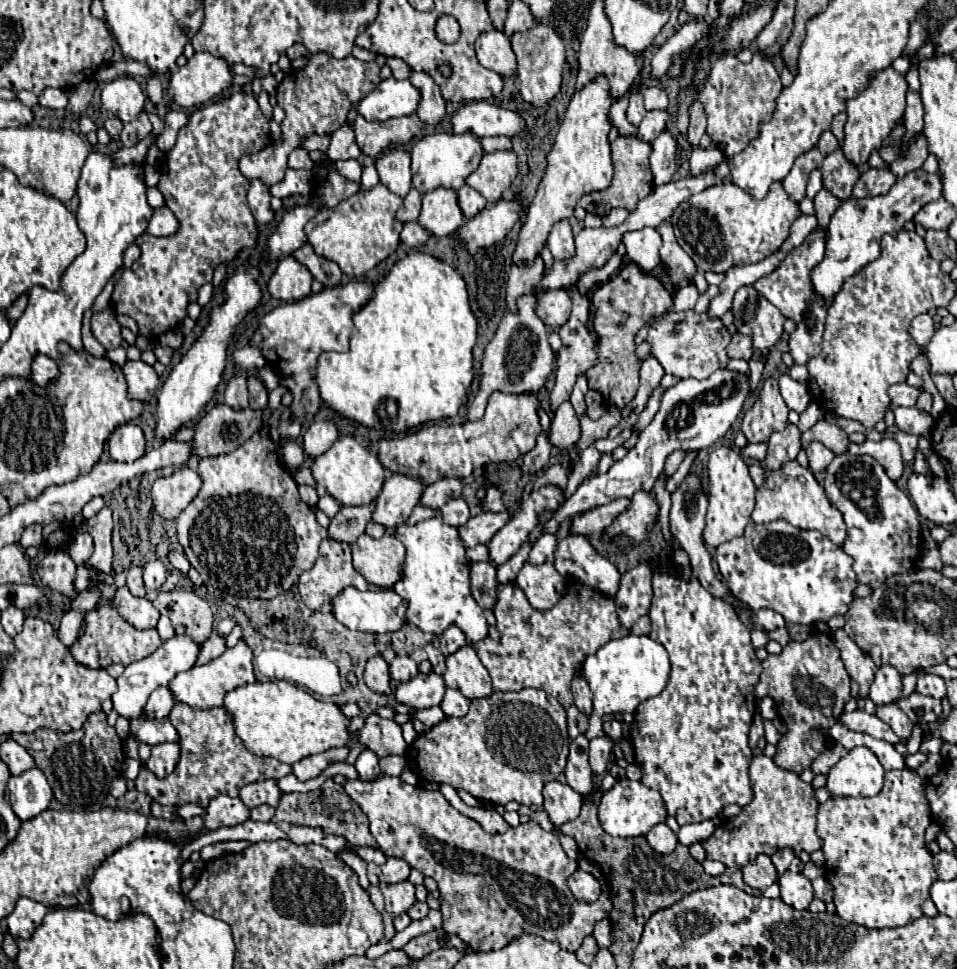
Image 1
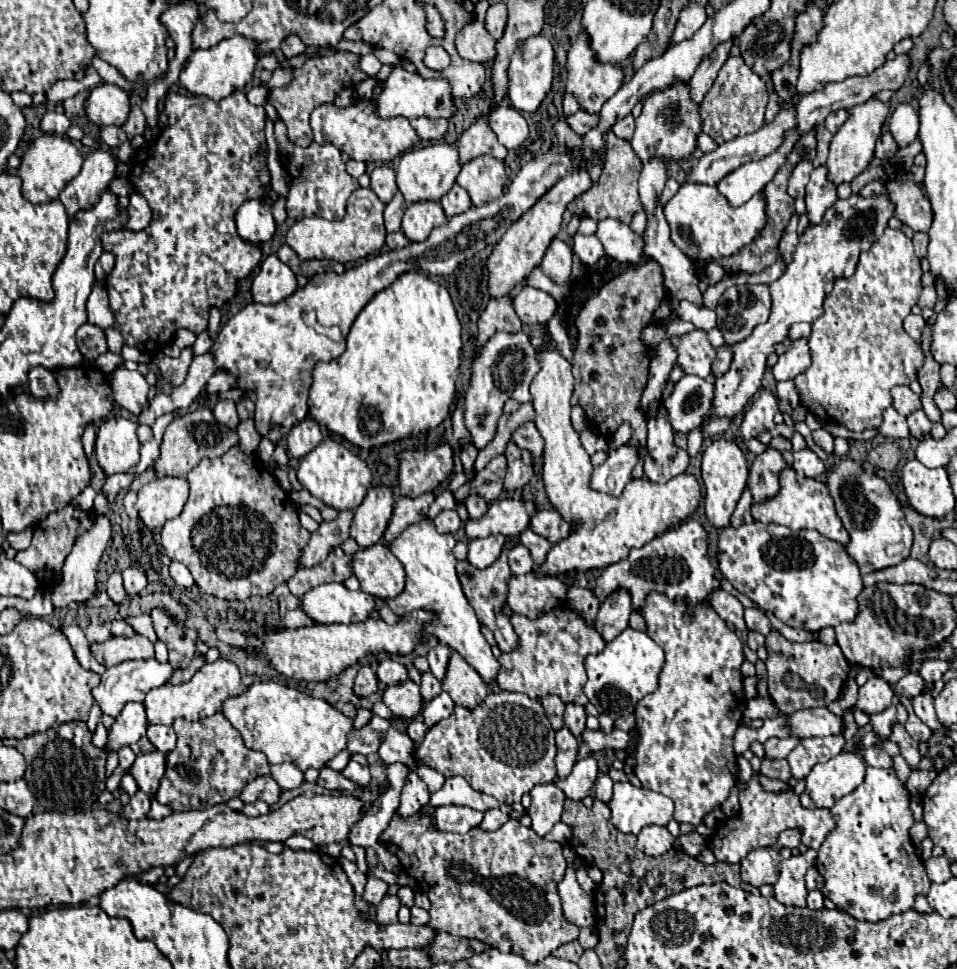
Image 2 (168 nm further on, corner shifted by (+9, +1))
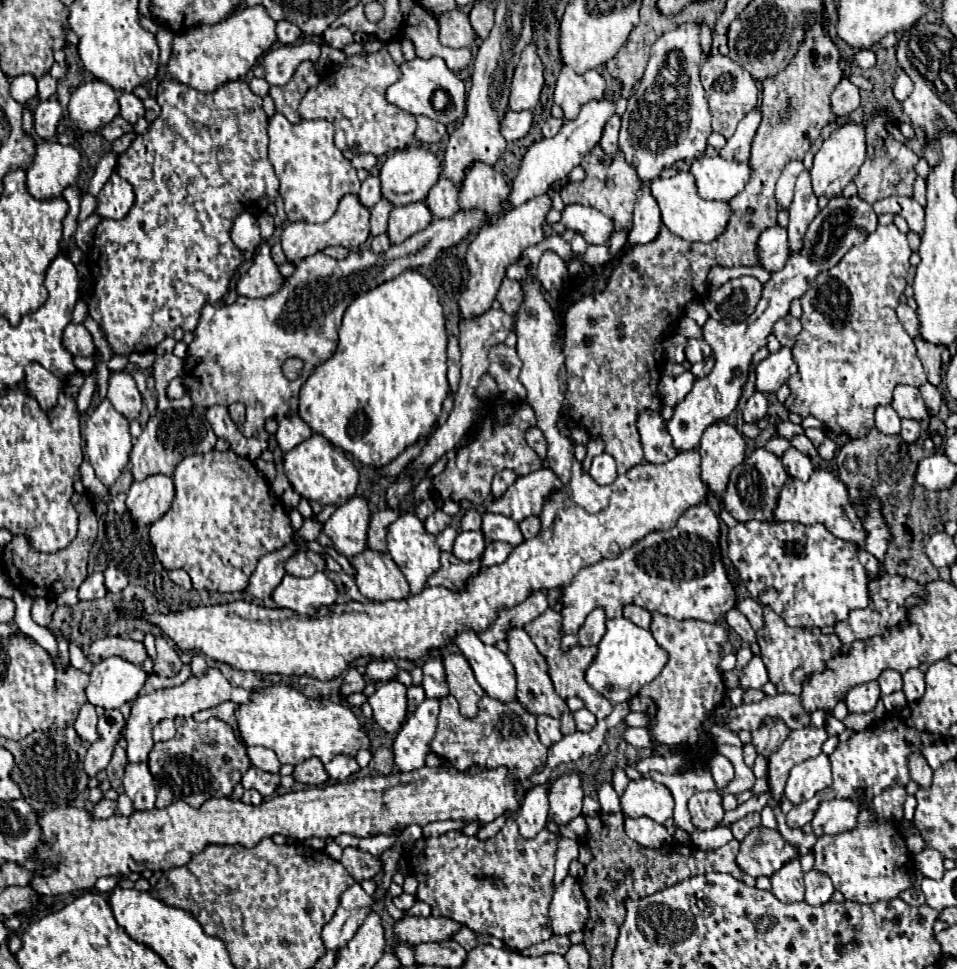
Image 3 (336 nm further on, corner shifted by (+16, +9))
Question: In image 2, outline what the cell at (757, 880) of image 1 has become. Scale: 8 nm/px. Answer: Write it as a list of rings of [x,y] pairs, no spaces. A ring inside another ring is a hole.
[[[757,848],[751,850],[743,860],[741,860],[741,878],[743,882],[751,886],[763,886],[763,884],[773,884],[773,866],[779,868],[779,852],[773,848]]]

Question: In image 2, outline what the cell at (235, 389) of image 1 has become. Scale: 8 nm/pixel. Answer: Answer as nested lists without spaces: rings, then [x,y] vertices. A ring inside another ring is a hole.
[[[217,400],[215,408],[213,408],[213,414],[215,414],[215,418],[219,422],[223,422],[229,428],[235,428],[239,424],[237,408],[235,408],[235,402],[233,400]]]

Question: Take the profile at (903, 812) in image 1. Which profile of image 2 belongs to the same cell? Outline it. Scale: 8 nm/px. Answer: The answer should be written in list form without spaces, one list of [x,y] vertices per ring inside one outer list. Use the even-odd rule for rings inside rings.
[[[867,768],[867,776],[859,788],[855,788],[851,794],[843,796],[835,802],[831,808],[831,818],[835,820],[835,828],[825,836],[825,842],[817,850],[815,868],[825,878],[823,896],[829,898],[837,910],[865,922],[879,922],[893,914],[905,912],[913,908],[917,894],[927,894],[927,888],[931,884],[923,860],[915,854],[915,846],[909,836],[909,828],[915,824],[913,812],[911,812],[911,794],[905,788],[905,784],[897,778],[895,770],[883,770],[883,768]]]

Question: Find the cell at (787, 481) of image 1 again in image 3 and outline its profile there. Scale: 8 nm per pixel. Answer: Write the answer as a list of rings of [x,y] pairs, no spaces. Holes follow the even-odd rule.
[[[814,470],[808,482],[790,478],[780,492],[774,516],[778,522],[800,522],[800,524],[808,524],[808,526],[814,522],[820,522],[834,536],[854,542],[854,544],[860,544],[860,540],[864,540],[862,520],[856,514],[856,508],[848,496],[846,484],[836,474],[826,472],[826,470]]]

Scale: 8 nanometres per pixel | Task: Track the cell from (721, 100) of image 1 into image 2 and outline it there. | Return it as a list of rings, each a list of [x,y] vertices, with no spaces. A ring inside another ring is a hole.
[[[727,58],[723,68],[713,82],[713,88],[707,92],[699,106],[701,114],[701,130],[709,134],[717,144],[727,140],[757,132],[765,124],[765,108],[767,108],[769,92],[761,76],[751,72],[741,58]]]

